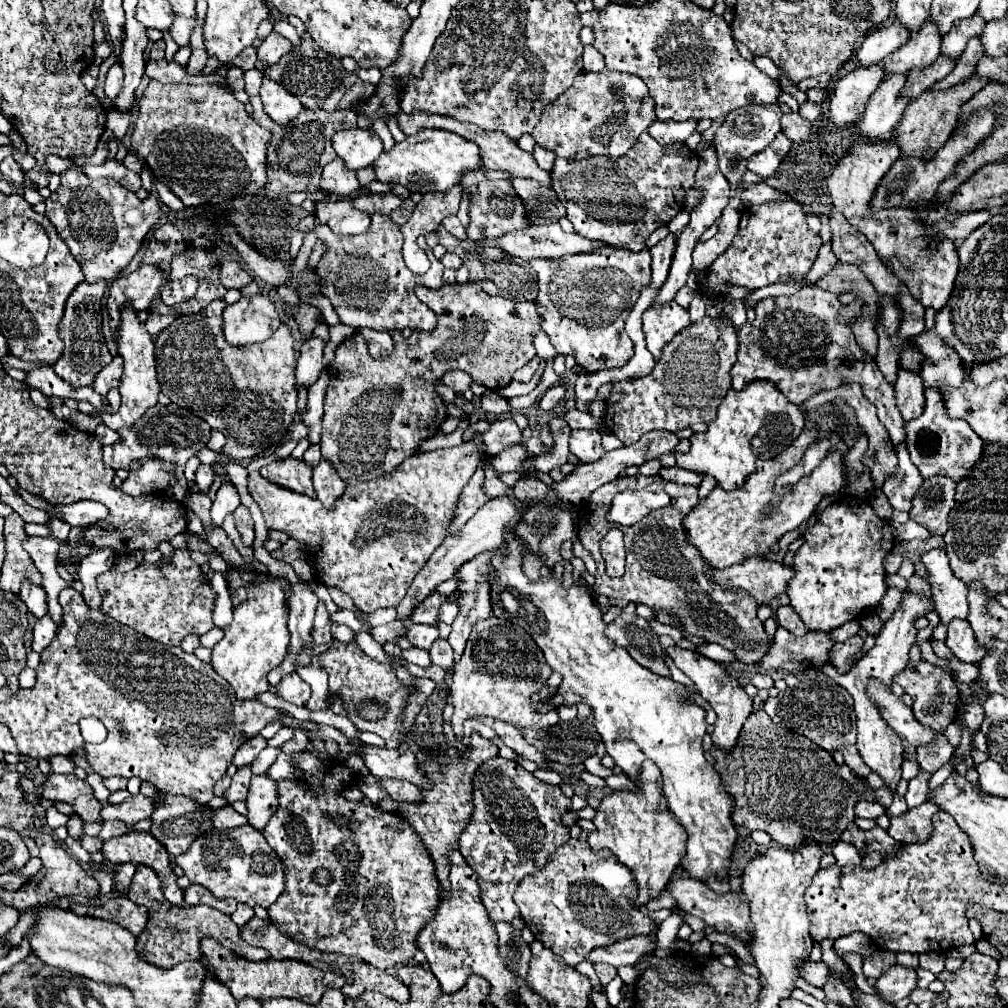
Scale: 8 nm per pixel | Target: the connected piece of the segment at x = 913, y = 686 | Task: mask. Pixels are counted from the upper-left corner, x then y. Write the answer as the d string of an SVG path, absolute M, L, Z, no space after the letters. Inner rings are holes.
M926 660L908 662L906 668L900 672L900 676L896 676L896 680L904 688L904 692L912 696L912 700L914 700L912 712L920 724L926 724L928 728L934 728L936 732L944 732L944 728L950 722L954 722L954 718L958 716L960 692L956 688L952 674L946 668L942 668L938 664L930 664ZM936 680L940 680L940 684Z

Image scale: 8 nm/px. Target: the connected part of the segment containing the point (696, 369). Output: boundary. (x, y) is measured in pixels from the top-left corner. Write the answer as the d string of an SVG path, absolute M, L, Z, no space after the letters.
M710 316L690 324L664 346L652 374L614 384L614 390L606 400L606 428L618 436L622 444L630 446L650 430L676 432L696 422L712 422L730 388L730 368L736 360L736 352L738 336L734 328L718 324Z

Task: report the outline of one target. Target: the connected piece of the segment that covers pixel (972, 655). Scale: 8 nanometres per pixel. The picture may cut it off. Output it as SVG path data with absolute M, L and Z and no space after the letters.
M952 620L948 624L946 646L962 660L962 662L978 662L986 650L978 646L974 630L970 628L968 620Z

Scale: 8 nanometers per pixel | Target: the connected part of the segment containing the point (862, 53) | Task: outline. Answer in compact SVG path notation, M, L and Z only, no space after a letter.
M880 24L872 34L866 36L858 50L858 64L870 66L870 64L882 64L882 60L898 50L902 44L906 44L910 38L910 30L902 28L902 24Z

